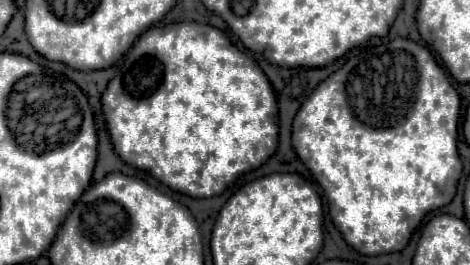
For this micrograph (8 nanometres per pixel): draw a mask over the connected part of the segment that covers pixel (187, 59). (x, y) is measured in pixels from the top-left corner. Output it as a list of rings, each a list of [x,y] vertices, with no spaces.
[[[176,22],[174,24],[165,26],[154,26],[146,32],[166,32],[166,36],[158,36],[158,38],[144,38],[142,40],[138,38],[136,44],[128,50],[118,74],[108,82],[108,88],[102,96],[102,110],[104,110],[104,116],[108,120],[108,130],[110,130],[110,138],[112,138],[112,146],[116,150],[116,154],[130,166],[136,166],[140,170],[146,170],[150,172],[154,178],[158,178],[162,184],[166,184],[168,188],[180,192],[180,194],[186,194],[186,196],[192,196],[192,198],[210,198],[210,196],[218,196],[226,190],[226,186],[238,176],[238,174],[244,174],[244,172],[250,172],[250,170],[256,170],[258,166],[262,166],[276,150],[276,144],[278,144],[278,108],[276,108],[276,96],[274,92],[270,90],[270,84],[266,80],[266,76],[262,74],[260,66],[256,64],[256,60],[248,54],[244,54],[242,50],[238,50],[230,38],[210,26],[210,24],[200,24],[198,22]]]

